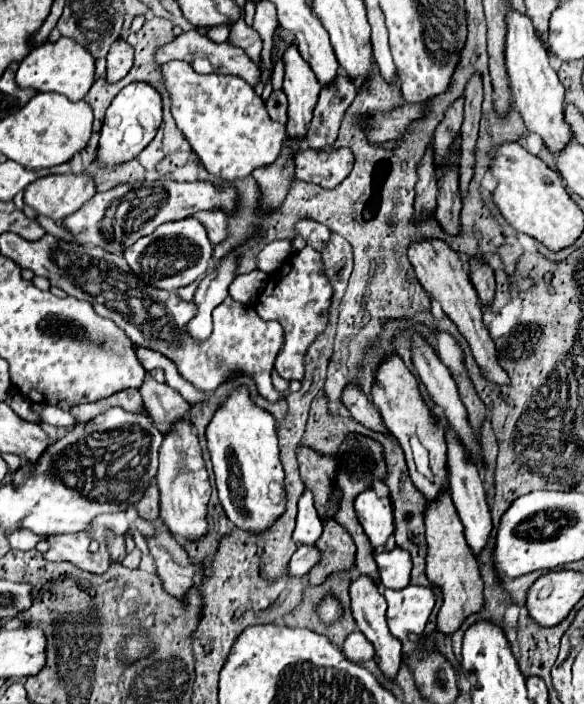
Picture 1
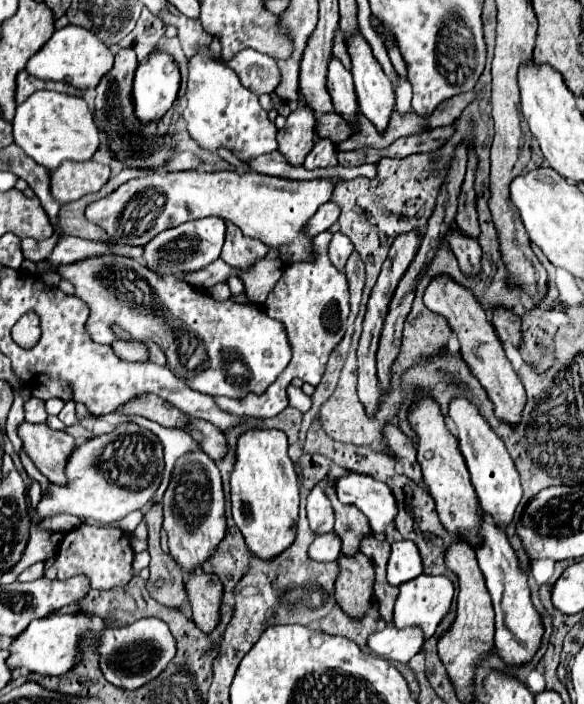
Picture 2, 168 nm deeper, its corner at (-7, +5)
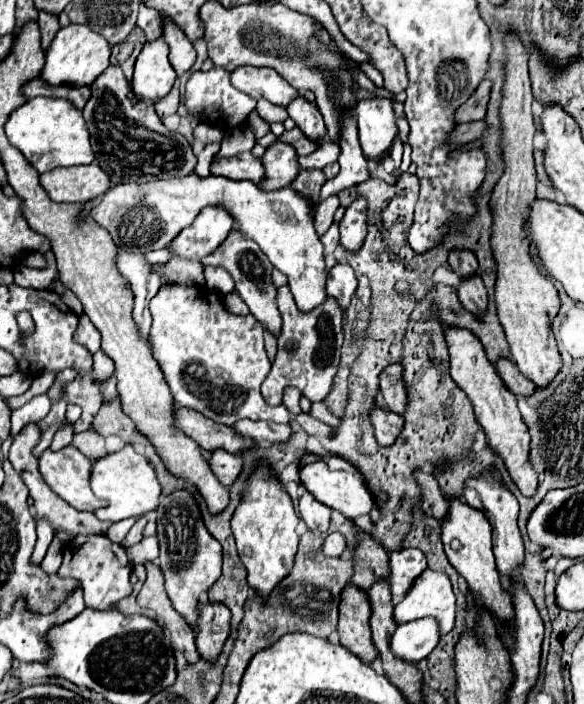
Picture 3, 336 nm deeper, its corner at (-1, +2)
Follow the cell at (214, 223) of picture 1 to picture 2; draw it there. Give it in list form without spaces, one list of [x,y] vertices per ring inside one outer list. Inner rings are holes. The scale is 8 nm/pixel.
[[[227,221],[227,237],[221,251],[221,259],[227,265],[231,265],[237,271],[249,271],[255,265],[255,261],[267,255],[267,251],[267,245],[263,245],[257,239],[245,237],[237,225]]]

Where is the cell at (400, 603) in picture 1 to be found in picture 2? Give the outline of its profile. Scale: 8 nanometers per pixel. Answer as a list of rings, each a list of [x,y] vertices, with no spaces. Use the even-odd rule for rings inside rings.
[[[421,575],[421,577],[415,577],[413,581],[407,581],[399,587],[399,597],[397,597],[397,603],[395,603],[395,613],[393,613],[393,625],[397,629],[405,629],[405,627],[413,627],[413,625],[419,625],[423,629],[423,635],[425,639],[433,637],[439,623],[443,621],[443,617],[449,613],[451,609],[451,601],[453,601],[453,583],[451,579],[439,575],[439,577],[433,577],[433,575]]]

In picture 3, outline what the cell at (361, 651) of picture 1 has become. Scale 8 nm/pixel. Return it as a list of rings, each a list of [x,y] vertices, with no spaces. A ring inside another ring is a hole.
[[[421,618],[409,624],[397,626],[397,630],[391,636],[389,648],[393,656],[405,662],[417,662],[427,658],[431,650],[437,646],[437,642],[439,642],[437,620]]]

